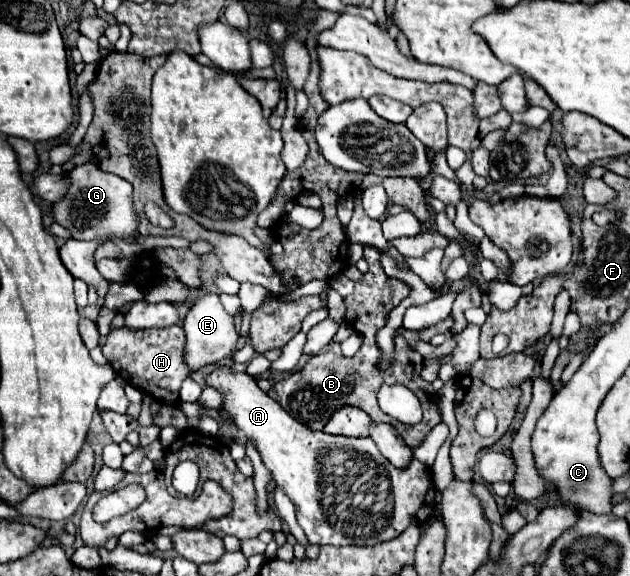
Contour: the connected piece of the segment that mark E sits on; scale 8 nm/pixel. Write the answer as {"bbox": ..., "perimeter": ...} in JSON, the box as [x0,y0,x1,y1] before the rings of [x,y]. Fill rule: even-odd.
{"bbox":[184,292,238,370],"perimeter":[[[210,292],[198,296],[190,304],[190,308],[184,316],[184,332],[186,332],[184,356],[186,356],[186,364],[190,364],[190,370],[198,370],[206,364],[216,364],[220,360],[226,360],[238,344],[238,332],[234,326],[234,316],[230,316],[224,310],[220,296],[210,294]]]}

